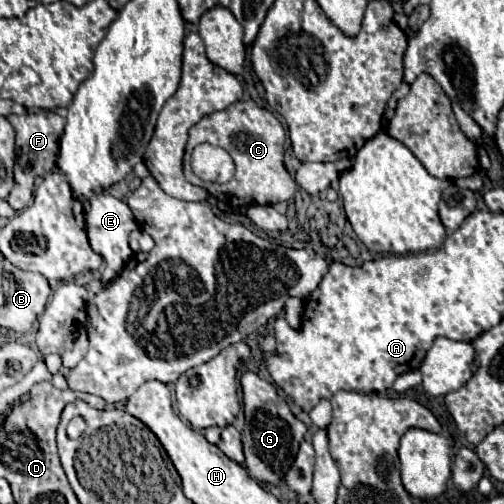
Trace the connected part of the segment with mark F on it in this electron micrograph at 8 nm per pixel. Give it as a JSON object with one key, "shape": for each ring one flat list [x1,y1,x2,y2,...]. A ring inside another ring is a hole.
{"shape":[[40,110,39,113,25,113,25,115,9,115,7,121,13,125,17,133,17,147,15,147,15,187,7,197,9,205,19,213,33,205,35,191,43,183,45,173,57,169,57,153,59,153,59,139,64,131,65,119,53,111]]}

